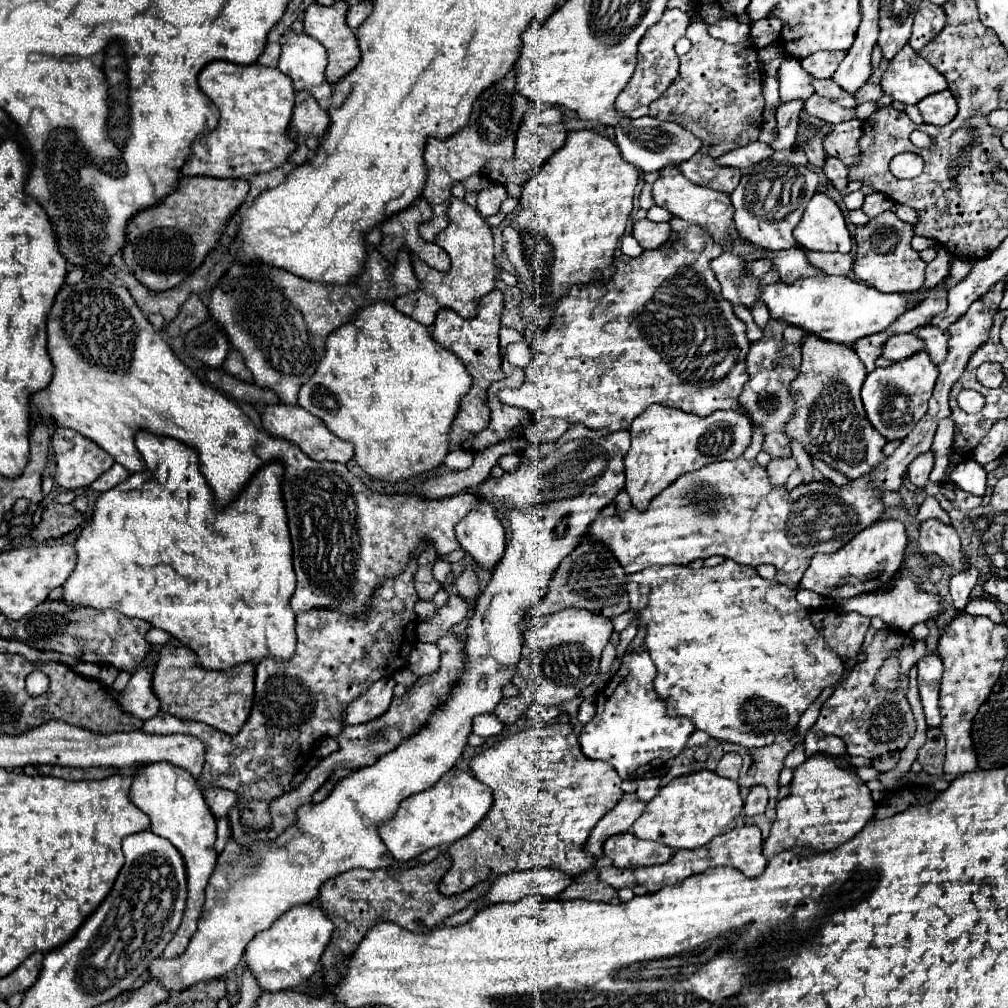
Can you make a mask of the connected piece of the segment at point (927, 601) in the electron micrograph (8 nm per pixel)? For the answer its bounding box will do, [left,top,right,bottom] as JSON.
[838,576,944,632]

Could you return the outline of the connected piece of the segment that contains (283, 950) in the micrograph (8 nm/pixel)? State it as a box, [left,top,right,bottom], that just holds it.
[244,902,334,992]

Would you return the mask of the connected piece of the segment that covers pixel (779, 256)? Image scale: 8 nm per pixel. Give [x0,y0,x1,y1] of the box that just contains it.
[764,248,822,282]

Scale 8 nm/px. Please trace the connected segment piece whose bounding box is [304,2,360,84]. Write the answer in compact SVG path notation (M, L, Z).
M312 2L306 12L304 12L304 32L318 38L326 52L328 52L328 66L326 66L326 78L328 82L338 82L342 76L346 76L348 72L352 72L356 68L356 64L360 62L360 48L358 48L358 40L354 36L354 32L348 28L346 24L346 12L348 12L348 4L346 2L336 2L332 6L322 6Z

